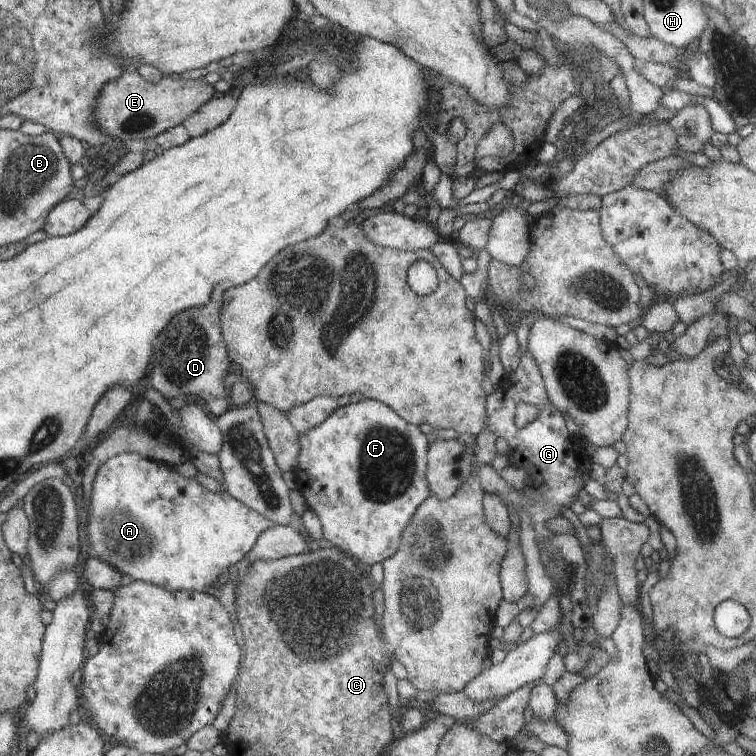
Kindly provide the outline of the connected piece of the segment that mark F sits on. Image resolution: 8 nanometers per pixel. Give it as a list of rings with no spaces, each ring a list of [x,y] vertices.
[[[372,398],[338,407],[331,415],[328,415],[328,418],[324,419],[324,422],[312,427],[310,430],[304,431],[296,437],[295,441],[299,445],[296,463],[296,478],[298,478],[297,489],[302,492],[308,510],[311,509],[314,511],[320,519],[324,538],[328,542],[332,542],[334,547],[338,547],[350,556],[356,556],[360,562],[364,562],[368,566],[372,566],[376,562],[382,562],[390,558],[393,554],[396,554],[402,531],[409,525],[416,509],[431,495],[431,488],[426,478],[427,450],[429,444],[426,435],[420,431],[420,427],[406,422],[389,406]]]

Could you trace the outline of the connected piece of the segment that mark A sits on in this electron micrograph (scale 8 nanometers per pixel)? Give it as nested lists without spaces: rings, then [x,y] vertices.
[[[137,452],[122,453],[101,463],[89,500],[87,535],[91,556],[106,561],[135,581],[174,592],[216,591],[224,583],[228,567],[245,557],[264,529],[274,526],[227,491],[212,492],[195,478],[185,478],[172,466],[157,463]]]

